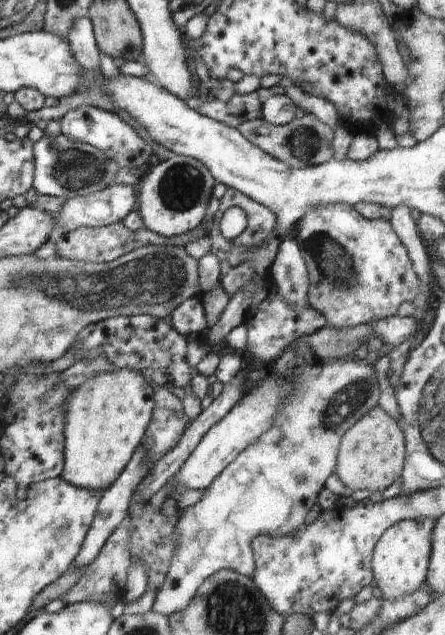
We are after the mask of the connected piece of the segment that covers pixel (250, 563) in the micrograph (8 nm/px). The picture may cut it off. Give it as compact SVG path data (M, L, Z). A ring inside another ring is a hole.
M355 359L337 360L335 364L316 369L287 370L283 360L276 360L274 374L279 378L293 378L293 396L289 396L277 410L273 424L260 438L253 440L231 464L204 489L202 499L180 510L175 532L177 546L171 558L163 586L157 591L153 612L165 616L185 611L199 586L211 574L219 570L233 570L237 574L252 577L255 572L251 540L257 536L287 536L305 523L305 517L323 490L326 480L336 471L336 460L343 434L352 428L369 410L377 406L380 390L376 370L371 365L357 364ZM245 470L249 474L247 482L237 482L237 472Z

